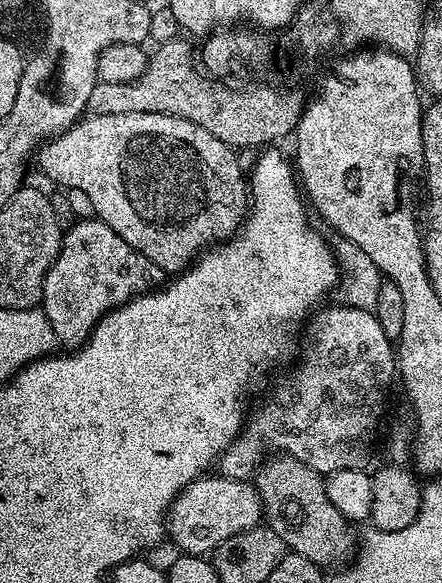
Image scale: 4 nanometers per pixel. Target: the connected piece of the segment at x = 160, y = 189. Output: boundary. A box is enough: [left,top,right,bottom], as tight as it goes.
[38,112,250,274]

